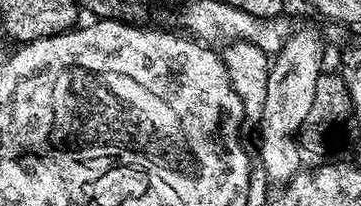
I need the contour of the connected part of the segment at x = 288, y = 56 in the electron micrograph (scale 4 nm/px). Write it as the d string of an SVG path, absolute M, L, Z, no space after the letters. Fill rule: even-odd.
M297 27L290 33L288 39L281 46L278 53L270 61L268 70L268 86L266 87L265 107L262 109L262 115L257 125L259 131L259 152L257 158L261 166L265 168L265 174L271 182L286 182L297 175L304 167L304 153L299 147L297 139L300 126L309 118L309 109L313 106L313 93L317 87L317 78L324 75L323 68L323 44L325 40L322 35L319 36L311 28Z

